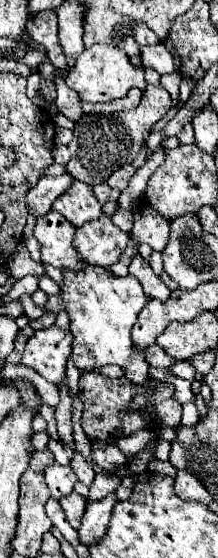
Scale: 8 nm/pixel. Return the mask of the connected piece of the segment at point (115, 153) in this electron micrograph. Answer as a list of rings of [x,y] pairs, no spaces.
[[[146,85],[140,105],[132,111],[110,115],[82,115],[74,125],[74,139],[68,145],[72,155],[66,165],[68,173],[92,187],[104,183],[118,167],[136,159],[144,143],[144,133],[152,129],[152,125],[170,109],[170,105],[170,93],[162,85]]]

